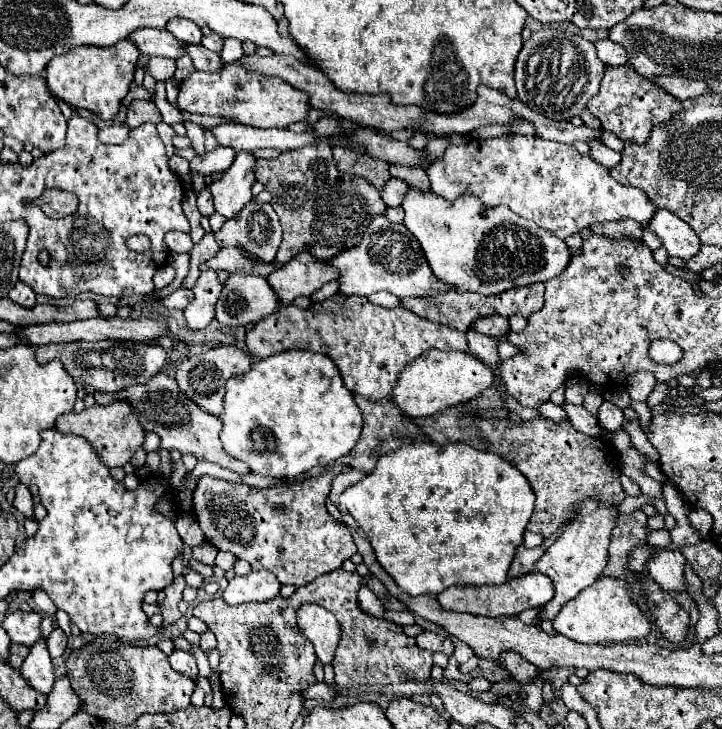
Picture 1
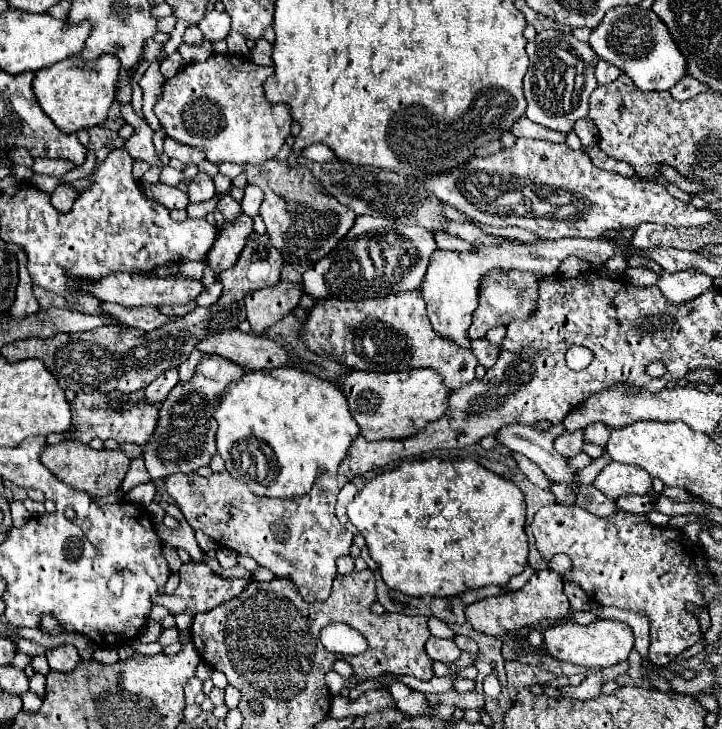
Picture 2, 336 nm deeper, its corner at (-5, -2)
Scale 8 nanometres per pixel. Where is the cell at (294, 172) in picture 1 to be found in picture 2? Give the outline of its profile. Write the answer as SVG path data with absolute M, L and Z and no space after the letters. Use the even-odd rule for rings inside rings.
M267 160L257 166L247 164L245 174L249 178L249 184L259 186L265 192L261 204L261 218L267 226L269 240L277 250L281 250L285 280L303 284L299 282L301 274L311 264L325 258L337 246L337 242L351 230L355 222L353 210L325 194L323 186L317 184L311 170L307 170L305 166L289 168L287 162Z

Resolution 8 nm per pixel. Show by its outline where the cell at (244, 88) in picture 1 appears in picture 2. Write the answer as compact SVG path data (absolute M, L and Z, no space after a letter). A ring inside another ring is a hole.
M211 54L205 62L185 64L173 78L165 80L153 106L153 112L169 138L193 148L201 148L205 152L205 158L213 164L221 162L261 164L265 160L271 160L281 150L293 124L289 106L285 104L273 106L265 98L263 82L271 74L273 74L271 66L269 68L257 66L251 60L235 54Z

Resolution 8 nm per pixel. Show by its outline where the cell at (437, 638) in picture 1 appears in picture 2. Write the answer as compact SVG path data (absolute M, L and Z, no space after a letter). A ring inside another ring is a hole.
M431 636L427 640L425 650L427 650L431 660L443 662L443 664L451 664L461 656L461 650L457 648L457 644L453 640L441 640L441 638L435 638L435 636Z

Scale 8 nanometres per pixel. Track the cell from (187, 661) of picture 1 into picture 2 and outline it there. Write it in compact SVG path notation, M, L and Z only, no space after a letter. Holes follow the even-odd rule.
M191 678L185 684L185 702L187 704L201 704L205 700L205 694L201 688L203 688L203 682L199 678Z

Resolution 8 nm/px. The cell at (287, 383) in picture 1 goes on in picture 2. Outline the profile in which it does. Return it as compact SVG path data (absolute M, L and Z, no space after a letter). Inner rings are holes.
M289 366L243 374L241 380L225 388L213 416L219 424L217 452L225 460L229 474L243 482L253 494L267 498L307 494L319 474L337 472L351 442L359 436L359 426L349 412L345 394L335 384Z

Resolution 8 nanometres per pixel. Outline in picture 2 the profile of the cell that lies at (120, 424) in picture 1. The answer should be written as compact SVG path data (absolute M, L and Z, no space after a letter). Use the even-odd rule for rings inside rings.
M59 442L55 446L47 446L41 452L41 464L47 466L61 482L75 490L83 490L89 496L109 496L119 490L129 470L129 458L121 450L93 450L79 442Z

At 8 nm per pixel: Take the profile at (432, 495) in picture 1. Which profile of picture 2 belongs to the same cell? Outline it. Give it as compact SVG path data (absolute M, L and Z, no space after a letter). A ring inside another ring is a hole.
M471 458L417 460L377 474L347 506L349 520L367 540L369 556L379 564L385 584L407 596L449 598L483 586L505 586L527 564L525 500L509 480Z

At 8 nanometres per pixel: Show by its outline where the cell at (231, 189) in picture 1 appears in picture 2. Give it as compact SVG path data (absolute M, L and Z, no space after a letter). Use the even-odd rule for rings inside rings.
M247 214L239 216L237 222L225 222L213 250L207 254L207 264L217 276L219 272L231 268L237 262L239 252L245 246L245 236L249 236L251 232L253 232L253 220Z

